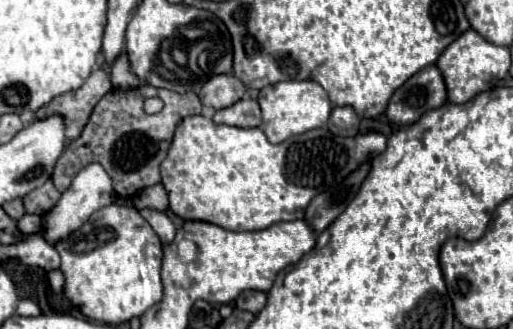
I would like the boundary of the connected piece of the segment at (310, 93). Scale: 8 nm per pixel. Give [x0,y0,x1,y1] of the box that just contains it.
[258,81,332,143]

